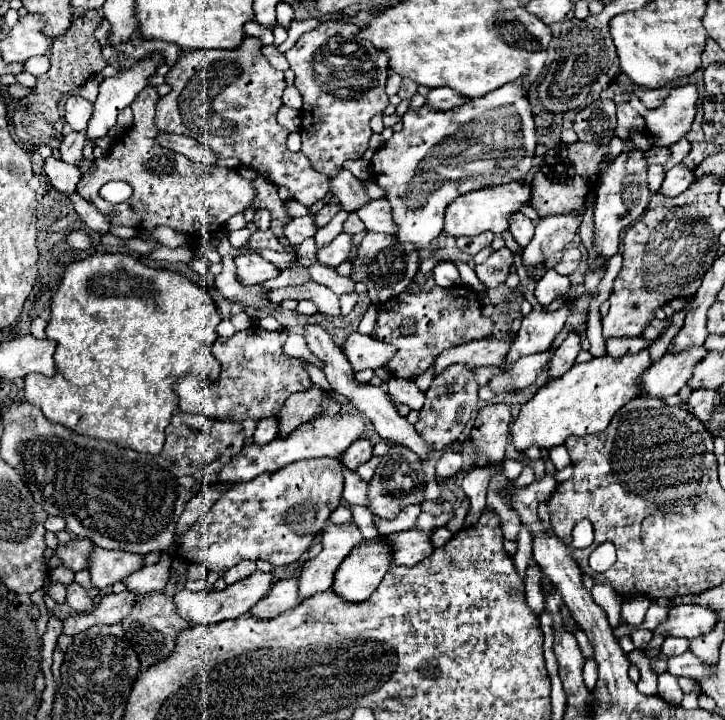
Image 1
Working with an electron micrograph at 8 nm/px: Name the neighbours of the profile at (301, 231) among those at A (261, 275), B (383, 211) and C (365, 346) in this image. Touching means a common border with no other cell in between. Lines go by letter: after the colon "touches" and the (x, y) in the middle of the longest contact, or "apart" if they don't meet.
A: apart
B: apart
C: apart

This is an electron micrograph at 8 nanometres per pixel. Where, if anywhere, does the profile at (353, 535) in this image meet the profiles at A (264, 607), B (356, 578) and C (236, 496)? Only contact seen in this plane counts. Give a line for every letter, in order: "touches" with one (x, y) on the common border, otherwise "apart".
A: touches (298, 588)
B: touches (343, 560)
C: touches (323, 527)

